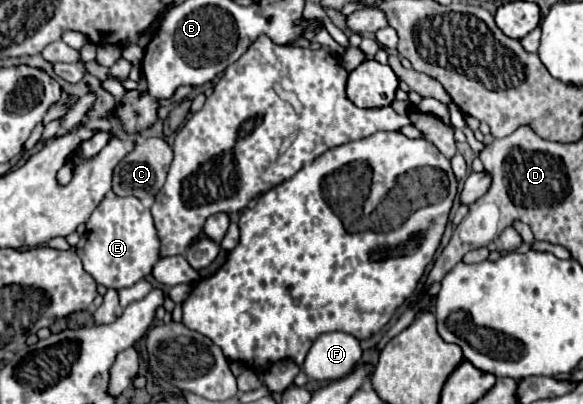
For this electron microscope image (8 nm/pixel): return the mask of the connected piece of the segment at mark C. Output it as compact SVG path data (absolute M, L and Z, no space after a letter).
M161 138L137 140L135 150L131 154L127 154L113 172L113 192L117 196L135 196L139 200L155 196L161 190L161 186L165 184L171 160L173 160L173 150L165 140L161 140Z

